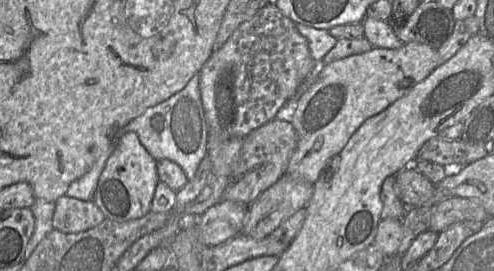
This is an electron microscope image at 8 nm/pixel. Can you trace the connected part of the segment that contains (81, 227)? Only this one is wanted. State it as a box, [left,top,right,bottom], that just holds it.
[53,195,106,233]

